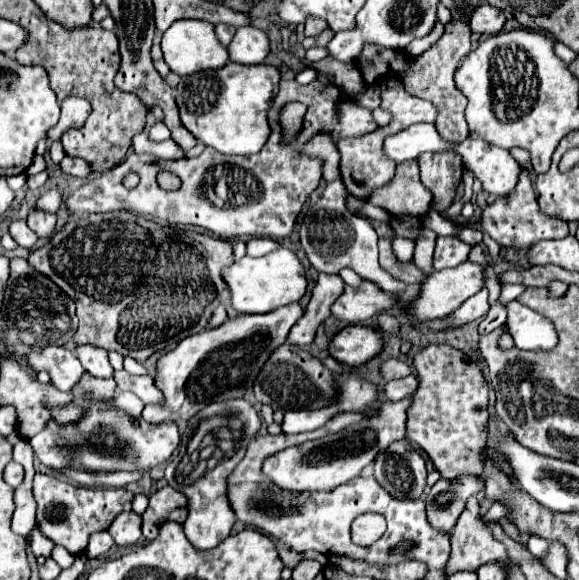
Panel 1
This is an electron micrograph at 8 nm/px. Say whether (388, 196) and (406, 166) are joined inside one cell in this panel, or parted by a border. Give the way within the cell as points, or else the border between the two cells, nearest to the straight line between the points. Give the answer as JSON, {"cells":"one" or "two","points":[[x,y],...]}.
{"cells":"one","points":[[400,182]]}

